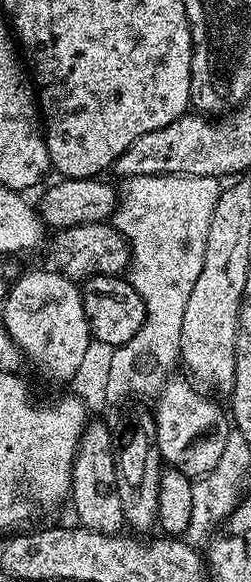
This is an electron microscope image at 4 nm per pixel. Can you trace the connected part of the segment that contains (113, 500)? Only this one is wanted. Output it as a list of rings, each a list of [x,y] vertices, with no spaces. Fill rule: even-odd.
[[[91,419],[78,443],[72,468],[69,503],[74,503],[74,512],[78,515],[77,523],[93,532],[103,532],[109,536],[121,533],[124,528],[124,510],[120,506],[120,490],[116,490],[116,447],[112,428],[102,420]]]

